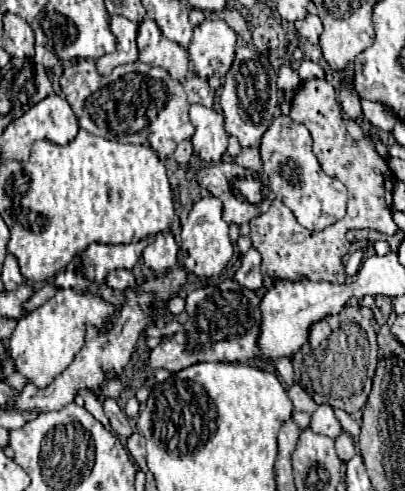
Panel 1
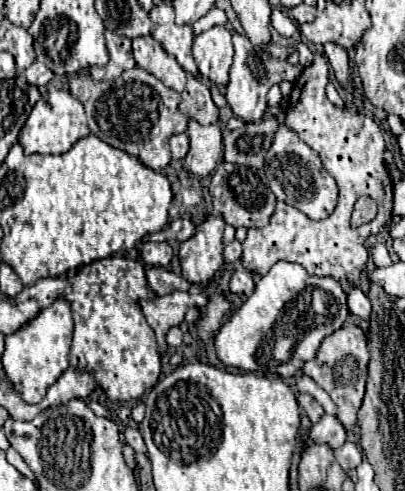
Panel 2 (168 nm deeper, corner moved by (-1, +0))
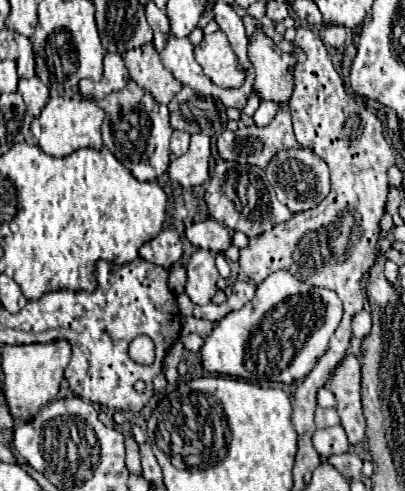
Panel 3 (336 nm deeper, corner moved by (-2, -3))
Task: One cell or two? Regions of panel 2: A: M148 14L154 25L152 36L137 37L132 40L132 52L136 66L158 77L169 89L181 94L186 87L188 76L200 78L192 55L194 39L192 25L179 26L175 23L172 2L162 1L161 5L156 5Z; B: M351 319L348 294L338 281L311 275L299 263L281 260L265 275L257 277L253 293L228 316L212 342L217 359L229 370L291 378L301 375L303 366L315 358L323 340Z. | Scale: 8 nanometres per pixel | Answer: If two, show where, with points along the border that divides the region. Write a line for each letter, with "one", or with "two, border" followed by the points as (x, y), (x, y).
A: two, border (152, 35), (170, 55), (188, 75)
B: one

